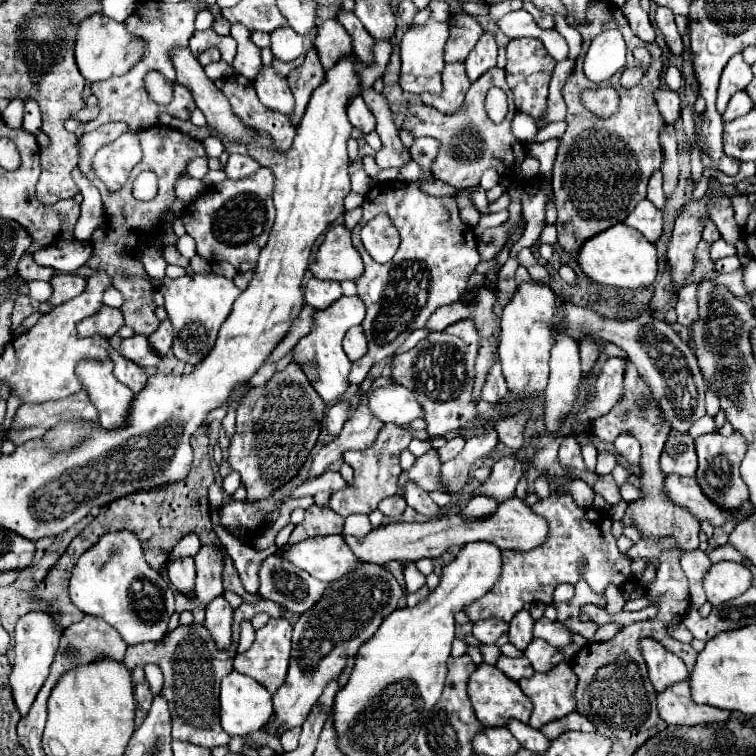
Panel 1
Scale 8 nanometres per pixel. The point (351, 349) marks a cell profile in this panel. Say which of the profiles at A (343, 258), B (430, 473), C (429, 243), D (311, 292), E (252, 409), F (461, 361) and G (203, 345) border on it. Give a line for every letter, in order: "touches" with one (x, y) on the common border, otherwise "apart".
A: apart
B: apart
C: touches (366, 344)
D: apart
E: apart
F: apart
G: apart

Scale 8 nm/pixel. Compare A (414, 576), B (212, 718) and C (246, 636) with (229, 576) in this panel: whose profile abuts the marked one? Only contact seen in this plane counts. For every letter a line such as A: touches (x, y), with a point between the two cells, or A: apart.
A: apart
B: touches (252, 602)
C: apart

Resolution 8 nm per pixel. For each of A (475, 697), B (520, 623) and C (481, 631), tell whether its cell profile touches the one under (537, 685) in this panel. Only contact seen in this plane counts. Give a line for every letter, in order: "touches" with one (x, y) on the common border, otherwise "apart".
A: touches (528, 698)
B: apart
C: apart

